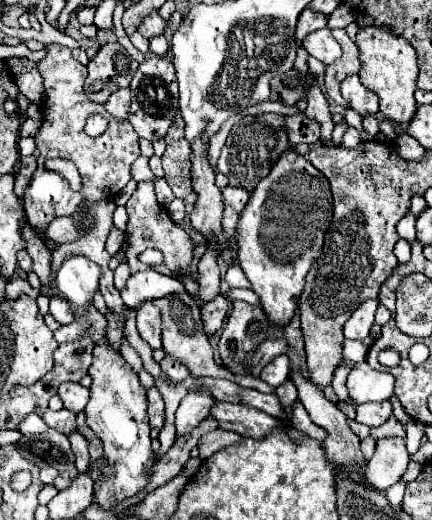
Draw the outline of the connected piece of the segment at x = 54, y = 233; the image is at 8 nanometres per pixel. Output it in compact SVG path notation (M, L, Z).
M55 218L49 228L45 230L45 234L57 242L57 244L63 244L63 242L75 242L79 238L79 230L73 222L73 218Z

